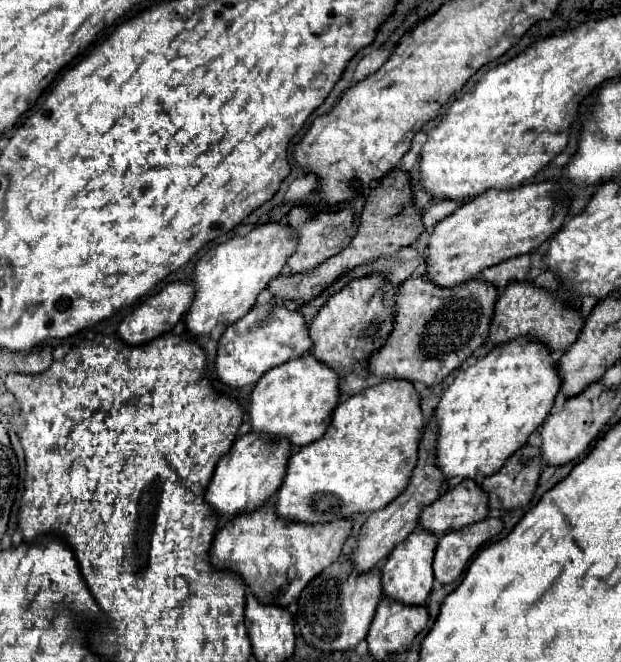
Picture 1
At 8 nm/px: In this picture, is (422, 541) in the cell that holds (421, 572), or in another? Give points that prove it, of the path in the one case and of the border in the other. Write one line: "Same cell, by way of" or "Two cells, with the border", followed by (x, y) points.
Same cell, by way of (419, 556)

